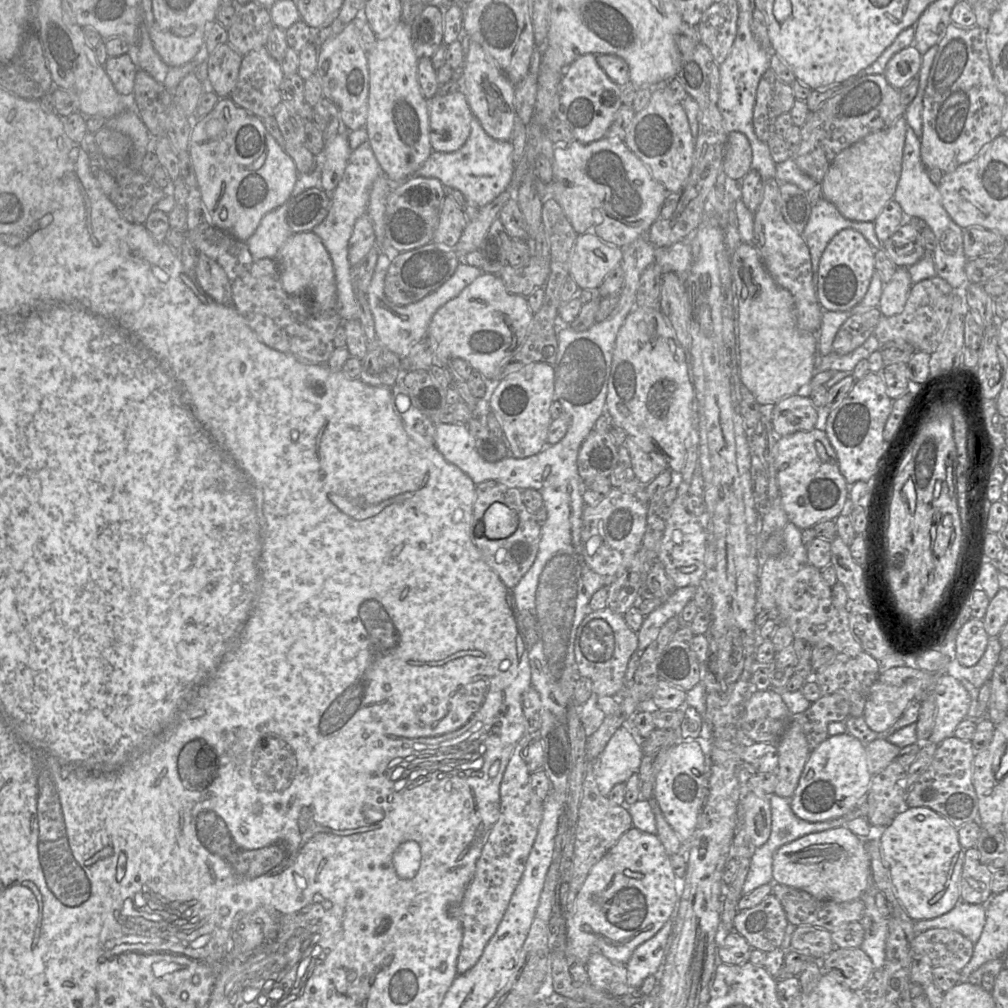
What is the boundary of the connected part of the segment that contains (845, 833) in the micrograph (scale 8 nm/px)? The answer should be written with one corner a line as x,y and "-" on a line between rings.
845,826
807,834
775,852
772,876
774,883
803,890
819,900
848,902
860,899
871,886
866,842

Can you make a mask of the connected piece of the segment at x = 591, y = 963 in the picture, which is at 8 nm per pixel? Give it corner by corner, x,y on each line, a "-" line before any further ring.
594,952
586,963
590,984
603,993
612,997
621,997
631,988
627,983
626,964
610,960
599,952

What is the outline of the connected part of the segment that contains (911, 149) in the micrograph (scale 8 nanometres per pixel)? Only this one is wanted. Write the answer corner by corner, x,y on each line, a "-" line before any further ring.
907,124
902,157
901,175
893,199
901,206
906,218
919,217
923,219
936,238
935,249
932,252
936,276
947,281
955,289
964,289
967,284
965,264
967,258
963,248
963,229
950,218
941,203
938,187
931,181
928,171
921,160
921,141

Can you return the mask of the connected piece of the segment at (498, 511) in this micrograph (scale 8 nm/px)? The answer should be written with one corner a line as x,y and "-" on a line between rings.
500,502
493,503
486,510
483,520
485,535
492,540
511,536
519,524
517,512

